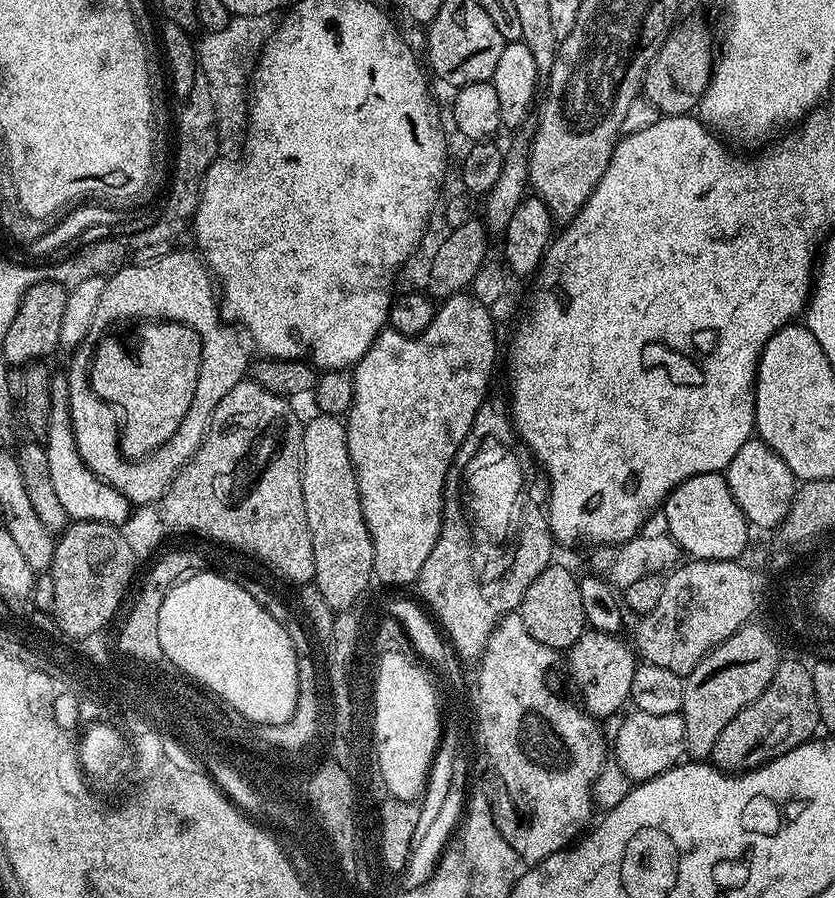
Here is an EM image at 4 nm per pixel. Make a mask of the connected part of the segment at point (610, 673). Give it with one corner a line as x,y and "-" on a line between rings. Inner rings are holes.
586,630
578,642
567,649
566,664
572,667
572,680
580,687
579,699
583,707
597,718
612,716
625,703
629,703
638,656
631,647
620,641
619,635
610,632

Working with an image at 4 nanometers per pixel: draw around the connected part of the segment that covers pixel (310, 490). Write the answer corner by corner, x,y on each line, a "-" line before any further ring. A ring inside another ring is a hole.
316,414
312,421
303,425
304,442
302,445
302,463
300,481
302,498
306,506
306,522
310,526
310,538
314,542
314,583
322,592
322,597
333,610
350,609
357,603
368,583
373,583
374,546
366,518
362,518
362,506
358,494
356,471
348,449
348,429
345,421
338,416

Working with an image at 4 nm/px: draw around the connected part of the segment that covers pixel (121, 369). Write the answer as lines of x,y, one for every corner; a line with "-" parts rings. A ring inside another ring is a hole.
149,320
133,328
136,329
129,336
108,334
101,344
95,345
88,375
88,383
97,398
112,405
122,417
120,451
131,461
151,456
178,430
182,418
186,418
186,410
190,410
190,402
194,402
194,386
198,386
198,366
202,362
200,335
190,326
173,320

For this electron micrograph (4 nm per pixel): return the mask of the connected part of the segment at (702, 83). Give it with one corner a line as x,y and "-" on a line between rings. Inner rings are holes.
688,20
681,28
673,27
650,66
644,72
643,99
649,100
661,116
686,116
697,111
708,88
714,67
714,36
700,20

